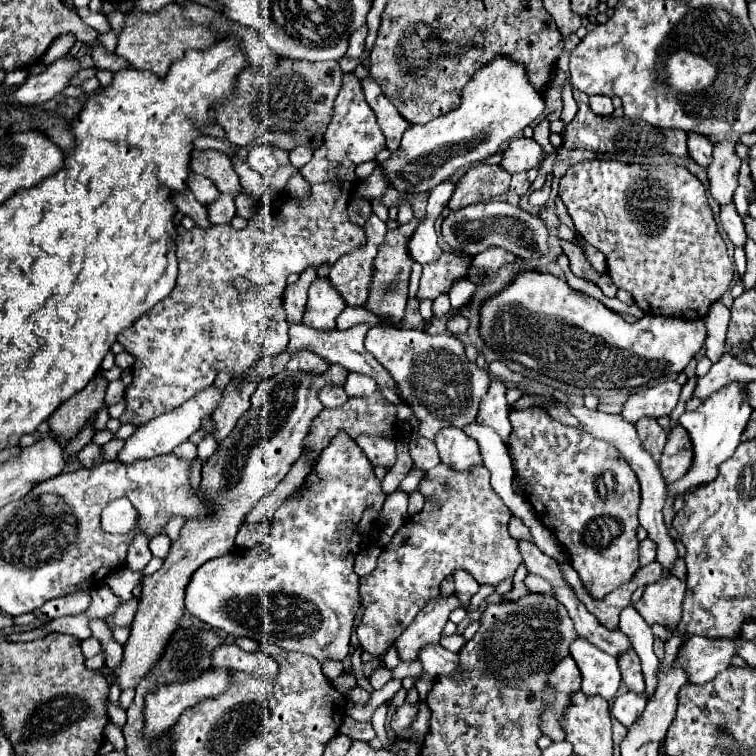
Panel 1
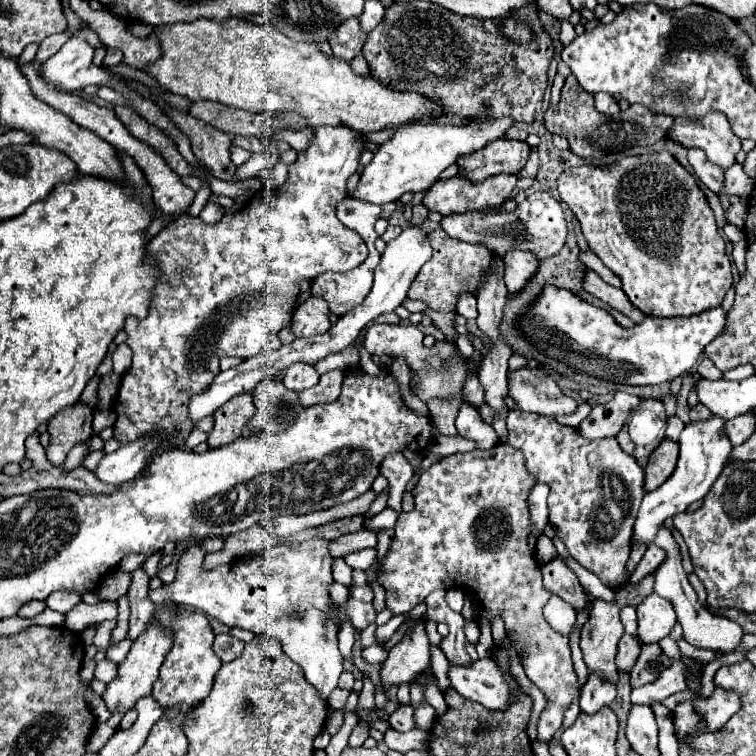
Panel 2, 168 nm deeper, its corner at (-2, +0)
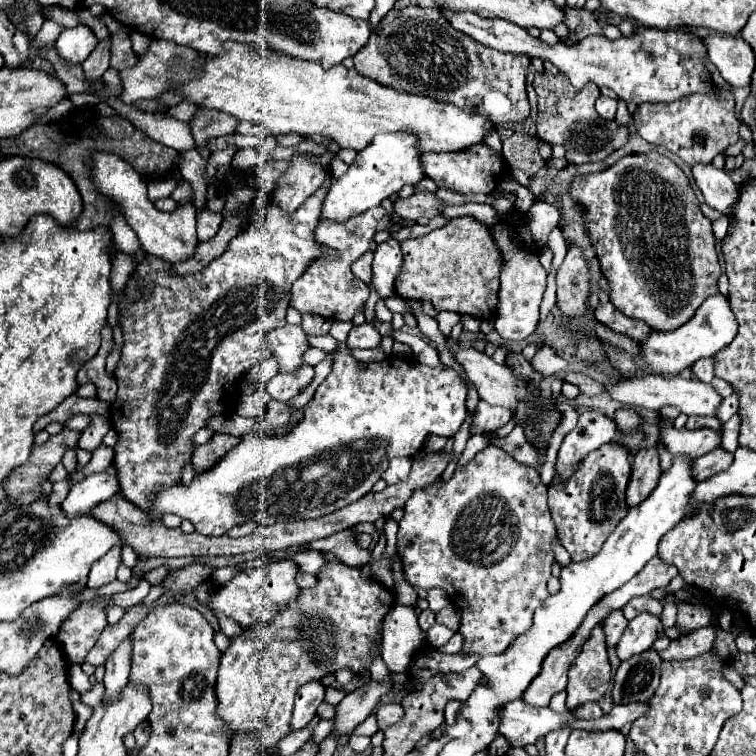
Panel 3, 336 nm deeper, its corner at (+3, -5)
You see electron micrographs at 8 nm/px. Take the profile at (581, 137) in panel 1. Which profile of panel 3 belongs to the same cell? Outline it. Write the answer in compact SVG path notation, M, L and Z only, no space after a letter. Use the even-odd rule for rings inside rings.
M537 75L535 89L539 95L539 119L537 119L537 135L541 141L549 145L563 145L567 151L567 161L575 165L603 161L607 155L623 147L629 139L629 127L621 127L615 121L605 121L595 111L595 101L599 97L599 89L595 85L587 85L581 93L569 85L569 79L559 75Z

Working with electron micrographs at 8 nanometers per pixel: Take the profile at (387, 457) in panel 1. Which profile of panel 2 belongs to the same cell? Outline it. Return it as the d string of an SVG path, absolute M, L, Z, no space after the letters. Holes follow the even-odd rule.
M396 452L396 454L386 456L386 460L380 464L380 474L384 478L388 478L388 482L390 482L390 496L388 496L386 506L400 512L402 494L404 494L408 480L414 474L414 468L410 466L410 462L404 458L402 452Z

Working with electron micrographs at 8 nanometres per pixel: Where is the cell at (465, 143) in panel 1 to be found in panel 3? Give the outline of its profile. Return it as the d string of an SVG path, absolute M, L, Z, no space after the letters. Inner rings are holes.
M381 133L365 149L361 149L349 171L331 183L323 203L321 219L345 221L367 209L379 207L383 199L397 195L405 185L419 185L427 175L421 165L421 145L415 133Z

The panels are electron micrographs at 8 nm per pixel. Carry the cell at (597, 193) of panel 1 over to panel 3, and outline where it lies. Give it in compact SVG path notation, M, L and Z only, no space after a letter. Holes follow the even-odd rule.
M657 151L627 155L605 171L575 175L569 183L569 195L585 209L583 229L597 253L601 273L609 281L611 303L627 317L641 319L657 331L671 331L687 323L707 297L719 293L717 279L721 267L711 223L701 213L689 179L669 157Z

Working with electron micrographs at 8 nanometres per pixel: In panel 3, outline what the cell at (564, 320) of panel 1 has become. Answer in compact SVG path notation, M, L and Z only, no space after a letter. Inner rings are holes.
M719 293L717 297L709 297L709 301L705 301L705 305L701 305L701 309L697 309L697 313L685 325L681 325L673 331L665 331L665 333L651 331L639 343L637 355L631 355L609 343L603 343L601 349L607 357L607 361L611 363L611 367L625 379L635 379L635 377L645 377L645 375L673 377L673 375L679 375L683 369L691 367L695 361L711 357L717 351L721 351L723 347L727 347L733 341L735 333L737 333L735 315L729 307L727 297L723 297Z

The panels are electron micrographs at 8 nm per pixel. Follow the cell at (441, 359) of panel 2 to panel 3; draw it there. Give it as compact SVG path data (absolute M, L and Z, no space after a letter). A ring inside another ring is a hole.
M363 323L359 327L353 327L349 331L349 337L347 337L347 347L349 349L373 349L373 347L379 347L381 345L381 335L379 331L375 329L375 325L371 323Z

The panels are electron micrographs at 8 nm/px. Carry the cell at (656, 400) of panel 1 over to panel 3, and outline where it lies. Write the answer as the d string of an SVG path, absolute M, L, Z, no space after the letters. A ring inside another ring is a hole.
M595 409L581 413L577 427L571 433L567 433L561 443L559 457L557 457L557 475L563 481L569 479L577 463L585 459L587 453L613 441L615 433L617 433L617 423L605 413Z

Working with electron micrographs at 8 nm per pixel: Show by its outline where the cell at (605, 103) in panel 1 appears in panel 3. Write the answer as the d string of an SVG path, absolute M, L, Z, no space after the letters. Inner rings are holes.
M599 97L597 103L595 103L595 109L597 113L603 117L603 119L615 119L615 109L617 109L617 99L609 99L609 97Z

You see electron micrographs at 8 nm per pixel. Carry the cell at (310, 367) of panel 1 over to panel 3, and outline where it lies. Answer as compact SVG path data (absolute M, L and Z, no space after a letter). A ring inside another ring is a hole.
M301 365L293 373L277 373L269 381L267 391L277 401L289 401L289 399L297 397L305 387L309 387L311 381L313 381L313 367Z

